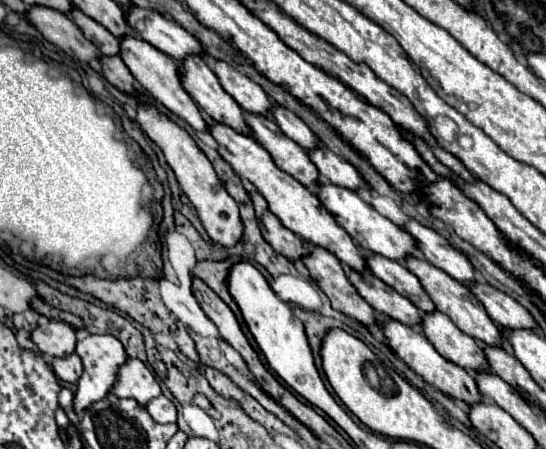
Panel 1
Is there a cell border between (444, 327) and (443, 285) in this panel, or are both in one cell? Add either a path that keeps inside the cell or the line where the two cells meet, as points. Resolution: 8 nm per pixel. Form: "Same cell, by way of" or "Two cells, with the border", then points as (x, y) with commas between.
Two cells, with the border (436, 310), (446, 313), (463, 333), (473, 337), (473, 339), (478, 340), (483, 345)

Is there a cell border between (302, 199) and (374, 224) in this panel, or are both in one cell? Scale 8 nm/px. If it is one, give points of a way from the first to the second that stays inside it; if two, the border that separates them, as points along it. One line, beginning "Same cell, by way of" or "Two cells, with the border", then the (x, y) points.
Two cells, with the border (313, 189), (317, 199), (331, 213), (337, 225), (345, 229), (351, 236), (351, 239), (358, 245), (358, 248), (365, 251), (365, 253)

